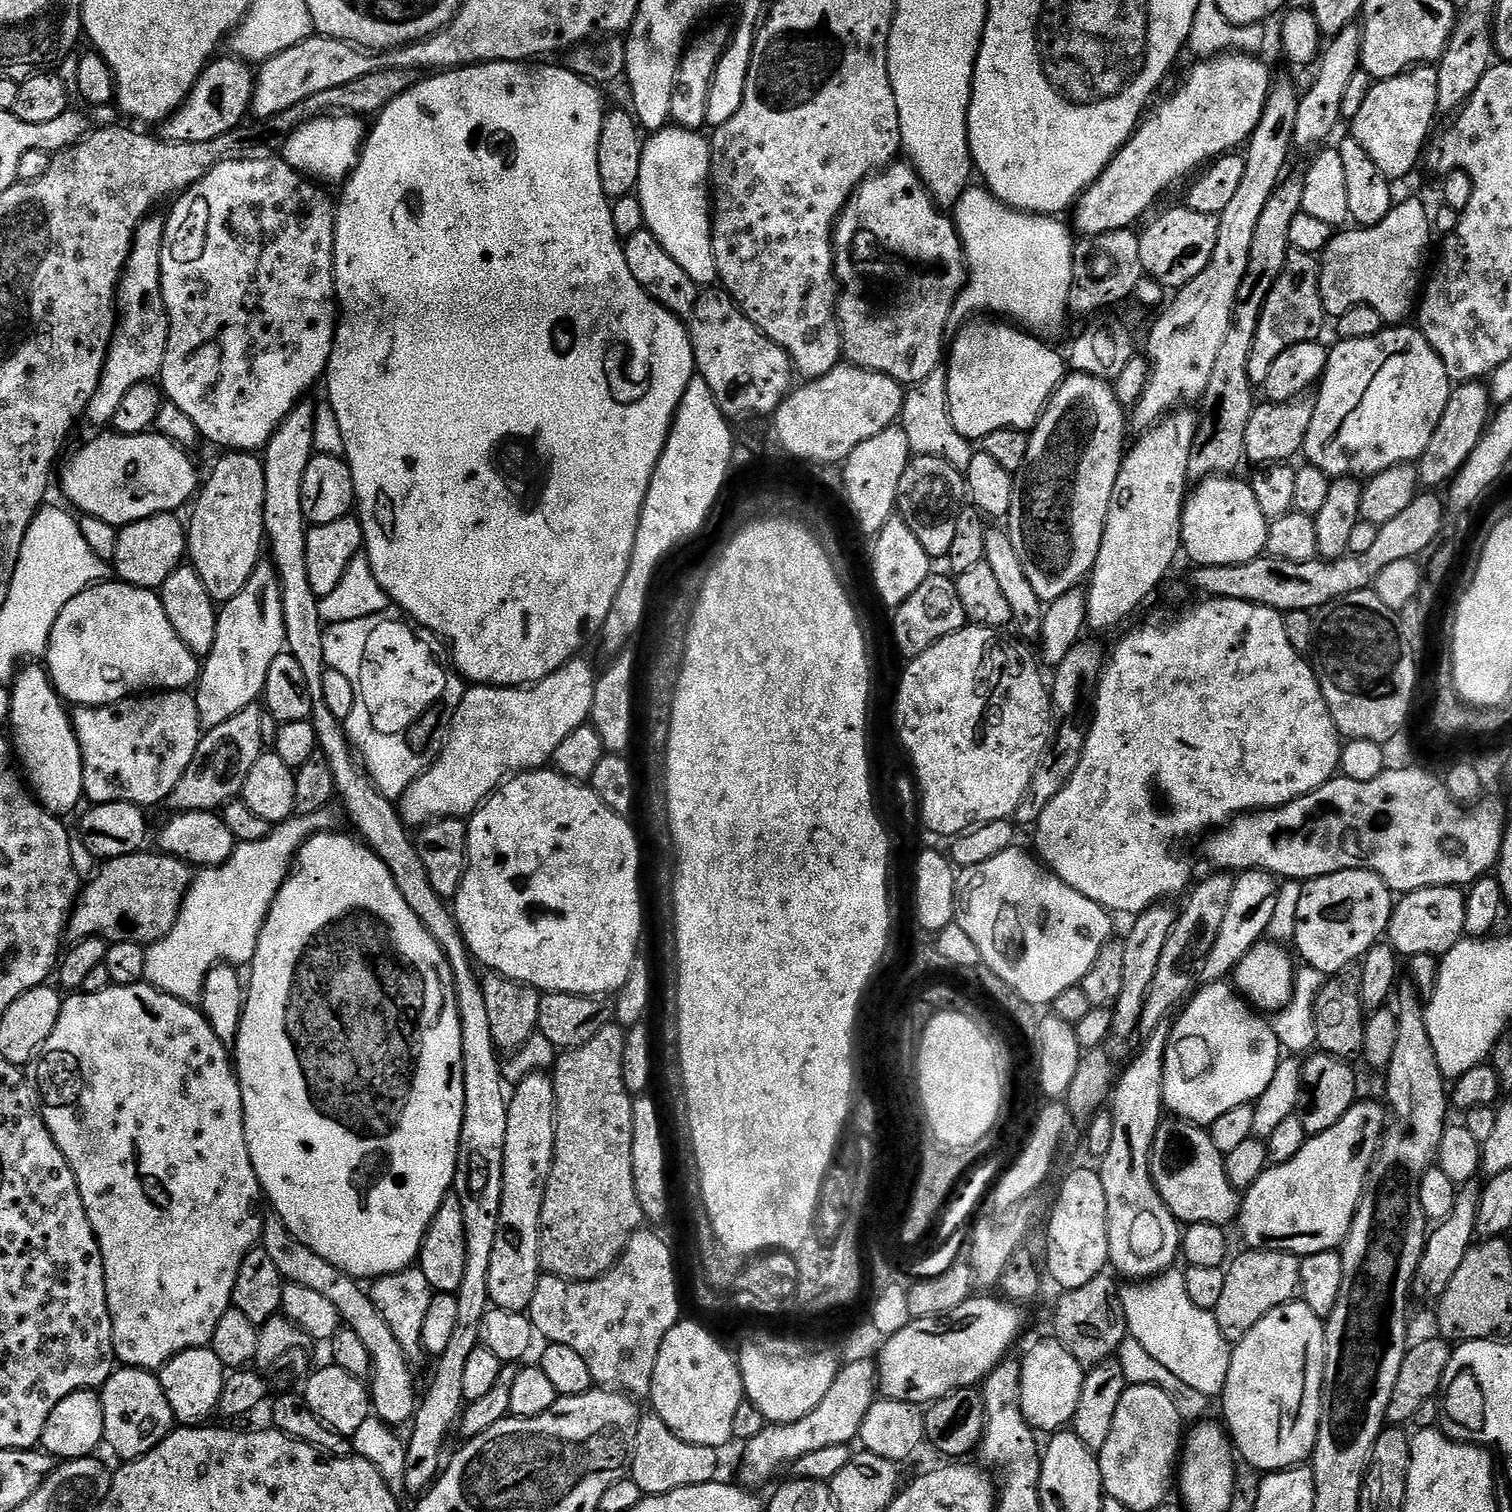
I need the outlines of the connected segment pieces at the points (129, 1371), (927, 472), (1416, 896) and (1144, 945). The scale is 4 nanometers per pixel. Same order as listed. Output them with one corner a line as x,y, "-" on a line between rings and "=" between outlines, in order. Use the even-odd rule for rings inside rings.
120,1366
98,1392
104,1415
104,1444
112,1447
124,1462
150,1454
172,1433
174,1417
160,1385
159,1375
147,1368
=
913,455
906,466
906,474
902,474
902,482
898,482
896,506
899,519
914,530
918,542
922,542
922,550
933,558
947,557
956,533
958,514
965,500
965,477
941,457
=
1423,888
1417,892
1405,892
1395,901
1392,917
1386,933
1387,943
1396,949
1401,957
1426,955
1442,958
1455,944
1465,939
1466,926
1465,893
1460,888
=
1167,903
1153,904
1145,912
1139,913
1128,932
1128,937
1122,940
1124,946
1122,994
1118,994
1112,1008
1112,1036
1115,1039
1128,1040
1137,1035
1142,1018
1142,1010
1146,1002
1146,994
1150,990
1150,982
1154,982
1154,973
1158,970
1158,958
1162,958
1162,946
1166,946
1166,938
1170,938
1172,928
1178,915
1174,907
1167,908

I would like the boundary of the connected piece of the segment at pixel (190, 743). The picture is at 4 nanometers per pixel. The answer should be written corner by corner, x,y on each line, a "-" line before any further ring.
188,690
140,694
93,708
80,706
71,713
71,718
82,754
84,794
89,801
92,799
93,805
126,802
139,804
145,810
151,809
151,804
163,805
174,786
182,782
182,774
186,774
186,766
190,766
190,758
194,758
194,750
198,750
202,735
196,697

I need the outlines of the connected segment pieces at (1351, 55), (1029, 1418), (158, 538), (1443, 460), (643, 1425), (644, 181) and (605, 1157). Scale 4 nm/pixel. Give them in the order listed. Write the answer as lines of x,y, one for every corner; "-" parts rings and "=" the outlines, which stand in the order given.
1359,27
1343,28
1338,35
1331,37
1329,44
1332,45
1329,48
1327,45
1319,57
1320,69
1316,72
1316,81
1313,82
1312,89
1308,93
1305,91
1300,97
1298,122
1294,122
1294,138
1292,139
1297,149
1312,147
1315,149
1323,145
1327,141
1324,139
1339,124
1342,124
1342,93
1346,91
1350,78
1354,78
1354,74
1361,71
=
1055,1338
1034,1345
1020,1360
1020,1409
1024,1421
1040,1434
1052,1434
1071,1425
1085,1375
1085,1369
=
171,512
154,514
150,518
136,520
132,524
123,525
118,531
118,550
114,550
111,563
121,581
133,584
136,588
151,588
159,590
174,574
176,568
181,567
186,556
188,533
183,519
=
1460,382
1453,387
1446,402
1446,410
1442,410
1442,418
1434,430
1434,438
1430,438
1430,446
1426,446
1416,464
1421,489
1443,489
1460,472
1466,458
1474,452
1474,446
1478,446
1484,437
1493,408
1492,394
1487,383
=
644,1414
638,1422
638,1438
634,1438
630,1478
638,1482
645,1496
666,1494
682,1486
702,1486
717,1479
720,1455
717,1449
710,1446
698,1446
678,1438
678,1434
674,1434
674,1430
670,1430
660,1416
=
665,126
644,141
638,195
647,231
662,242
662,250
690,274
698,286
717,283
712,245
712,145
703,131
=
609,1022
590,1042
586,1042
577,1048
561,1051
555,1059
555,1065
551,1069
552,1085
556,1095
556,1141
554,1142
554,1162
550,1170
550,1178
546,1182
546,1194
542,1202
542,1218
540,1219
540,1267
547,1275
561,1276
564,1280
597,1280
599,1276
612,1269
624,1248
630,1242
630,1238
636,1232
641,1231
646,1217
642,1206
638,1202
638,1194
634,1190
634,1166
632,1165
632,1147
634,1146
634,1103
633,1093
626,1090
626,1082
622,1078
622,1058
624,1057
625,1029
615,1022

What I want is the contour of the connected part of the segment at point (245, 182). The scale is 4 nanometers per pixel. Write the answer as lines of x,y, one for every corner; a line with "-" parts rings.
256,154
256,155
253,155
253,156
252,156
252,157
251,157
251,158
245,158
245,159
243,159
243,160
224,160
224,161
222,161
222,162
221,162
221,164
215,164
215,166
213,166
213,167
212,167
212,168
211,168
211,170
209,170
209,172
207,172
207,173
206,173
206,175
204,175
204,177
202,177
202,179
201,179
201,180
200,180
200,181
198,181
198,183
196,183
196,184
191,184
191,185
190,185
190,186
189,186
189,188
187,188
187,190
185,190
185,192
182,192
182,193
180,193
180,195
179,195
179,196
177,196
177,197
175,197
175,200
174,200
174,203
173,203
173,204
176,204
176,205
174,205
174,206
173,206
173,208
172,208
172,213
170,213
170,214
169,214
169,213
167,213
167,216
166,216
166,219
165,219
165,222
164,222
164,241
163,241
163,242
162,242
162,294
163,294
163,295
164,295
164,301
165,301
165,302
166,302
166,310
167,310
167,311
168,311
168,345
167,345
167,346
166,346
166,362
162,362
162,370
161,370
161,371
160,371
160,375
159,375
159,377
158,377
158,383
159,383
159,385
160,385
160,387
161,387
161,389
162,389
162,392
163,392
163,395
164,395
164,396
165,396
165,397
166,397
166,400
167,400
167,403
169,403
169,404
173,404
173,405
174,405
174,406
178,406
178,410
182,410
182,414
186,414
186,418
190,418
190,422
194,422
194,426
195,426
195,427
196,427
196,428
197,428
197,429
198,429
198,431
200,431
200,434
201,434
201,437
203,437
203,439
204,439
204,440
205,440
205,441
207,441
207,440
209,440
209,442
210,442
210,443
212,443
212,444
217,444
217,446
218,446
218,447
220,447
220,450
231,450
231,451
233,451
233,452
250,452
250,453
255,453
255,452
256,452
256,451
257,451
257,450
262,450
262,449
264,449
264,448
265,448
265,446
267,446
267,444
268,444
268,443
269,443
269,442
270,442
270,438
271,438
271,437
272,437
272,435
273,435
273,434
275,434
275,432
276,432
276,431
277,431
277,430
278,430
278,426
279,426
279,425
280,425
280,424
281,424
281,423
282,423
282,421
283,421
283,420
284,420
284,419
285,419
285,418
286,418
286,414
290,414
290,410
292,410
292,409
293,409
293,408
294,408
294,406
295,406
295,405
296,405
296,404
298,404
298,403
300,403
300,401
301,401
301,400
303,400
303,399
305,399
305,397
307,397
307,396
308,396
308,395
309,395
309,393
308,393
308,391
310,391
310,390
311,390
311,388
312,388
312,387
314,387
314,386
315,386
315,384
316,384
316,383
318,383
318,382
319,382
319,380
320,380
320,383
321,383
321,380
322,380
322,377
323,377
323,376
324,376
324,375
325,375
325,373
327,373
327,371
328,371
328,359
329,359
329,358
330,358
330,354
331,354
331,353
332,353
332,347
333,347
333,346
334,346
334,338
335,338
335,337
336,337
336,325
337,325
337,323
338,323
338,308
337,308
337,305
336,305
336,304
335,304
335,303
334,303
334,297
335,297
335,295
336,295
336,279
335,279
335,278
334,278
334,226
335,226
335,225
336,225
336,206
335,206
335,203
334,203
334,200
333,200
333,197
331,197
331,198
330,198
330,197
328,197
328,196
327,196
327,194
326,194
326,193
324,193
324,192
323,192
323,190
322,190
322,189
320,189
320,188
323,188
323,187
321,187
321,185
320,185
320,184
319,184
319,183
316,183
316,182
313,182
313,181
311,181
311,180
309,180
309,179
308,179
308,177
306,177
306,176
302,176
302,175
300,175
300,173
299,173
299,172
295,172
295,170
294,170
294,169
293,169
293,168
292,168
292,167
290,167
290,166
289,166
289,164
287,164
287,162
286,162
286,161
285,161
285,160
284,160
284,159
283,159
283,158
277,158
277,157
276,157
276,160
275,160
275,158
274,158
274,157
272,157
272,156
260,156
260,155
261,155
261,154

